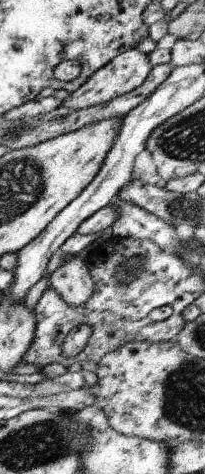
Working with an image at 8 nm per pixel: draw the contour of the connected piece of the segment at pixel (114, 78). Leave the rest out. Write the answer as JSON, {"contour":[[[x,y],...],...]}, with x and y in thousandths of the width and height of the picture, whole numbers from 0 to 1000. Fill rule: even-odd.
{"contour":[[[668,101],[610,105],[551,120],[551,124],[537,124],[502,141],[459,150],[366,192],[351,192],[293,222],[346,232],[390,232],[395,228],[424,228],[517,215],[663,186],[717,162],[737,143],[741,137],[727,133],[712,114],[668,105]]]}

